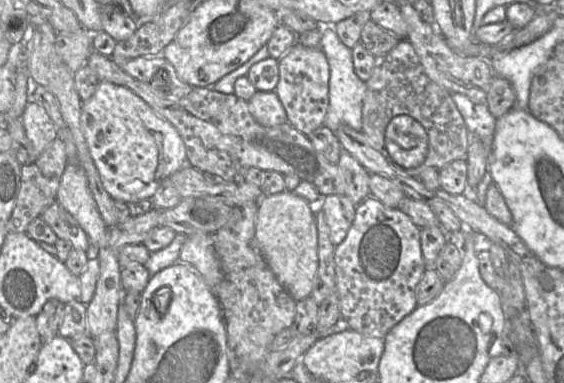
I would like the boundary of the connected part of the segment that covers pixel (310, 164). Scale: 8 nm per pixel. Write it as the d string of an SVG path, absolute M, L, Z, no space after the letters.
M92 51L87 65L99 81L129 88L159 116L170 122L185 144L187 165L204 174L216 175L225 182L243 183L248 169L257 167L262 171L296 175L313 184L322 197L345 193L346 182L339 167L319 153L307 136L287 121L278 126L262 126L250 113L247 101L235 94L224 94L208 87L193 87L183 98L169 100L160 97L160 93L147 83L127 74L109 56Z

